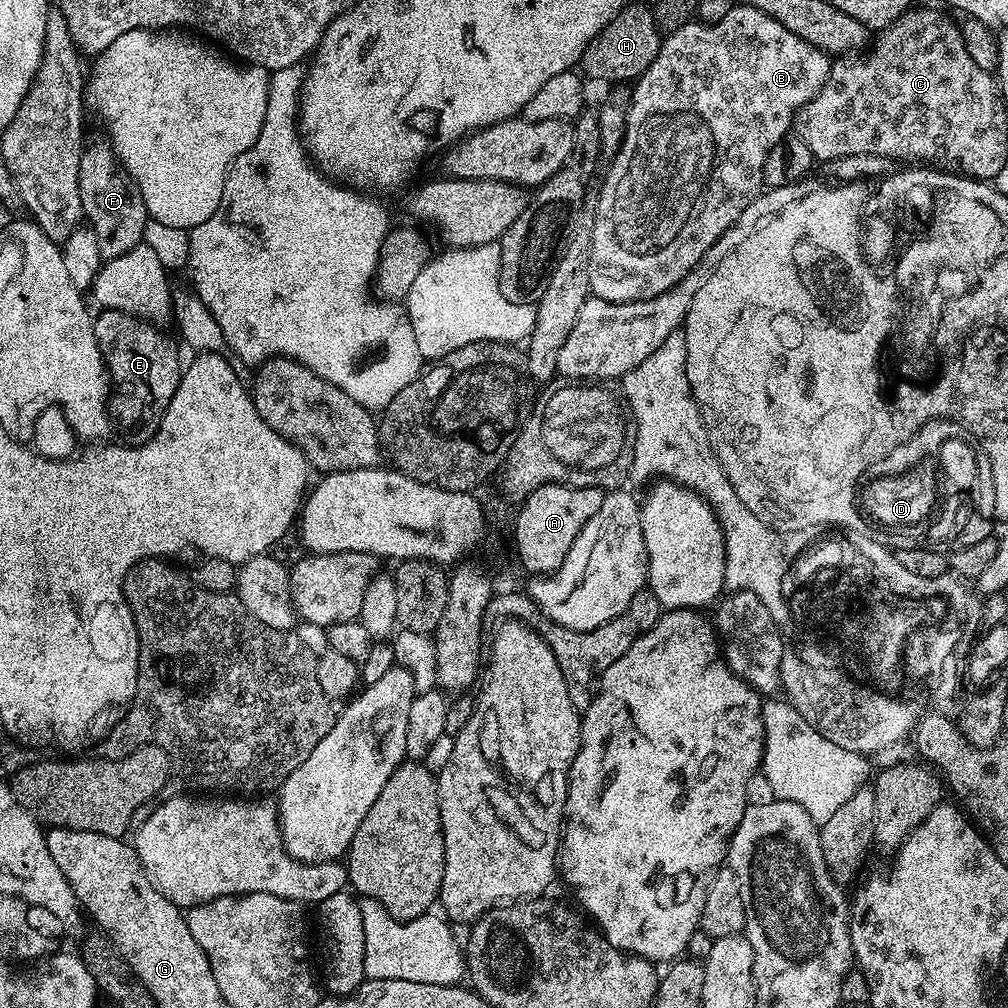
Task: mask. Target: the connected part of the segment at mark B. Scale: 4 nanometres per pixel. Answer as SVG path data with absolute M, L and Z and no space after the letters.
M741 3L722 18L717 24L705 24L703 22L689 22L669 32L663 37L658 54L654 62L635 81L636 93L633 94L633 104L626 108L626 127L624 129L624 141L616 156L611 157L608 174L604 178L604 185L598 191L596 202L596 217L594 218L594 230L592 231L592 249L590 249L590 286L591 295L608 300L610 302L630 302L631 300L645 300L654 298L666 290L670 290L686 274L690 274L693 268L700 263L700 259L722 238L724 231L736 221L738 214L754 202L764 188L764 163L766 154L793 131L796 113L810 98L818 94L818 90L828 80L830 71L830 56L821 48L814 47L810 42L798 38L782 24L762 10L751 8Z

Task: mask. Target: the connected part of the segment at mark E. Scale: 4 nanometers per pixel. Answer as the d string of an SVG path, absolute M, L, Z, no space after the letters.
M104 310L95 317L92 329L98 338L98 346L104 355L104 363L108 365L108 374L114 395L110 400L110 412L118 428L128 435L127 443L132 446L142 446L147 440L152 440L160 428L162 418L168 407L172 405L174 394L180 385L180 352L176 344L164 332L159 332L155 323L142 320L118 310Z

